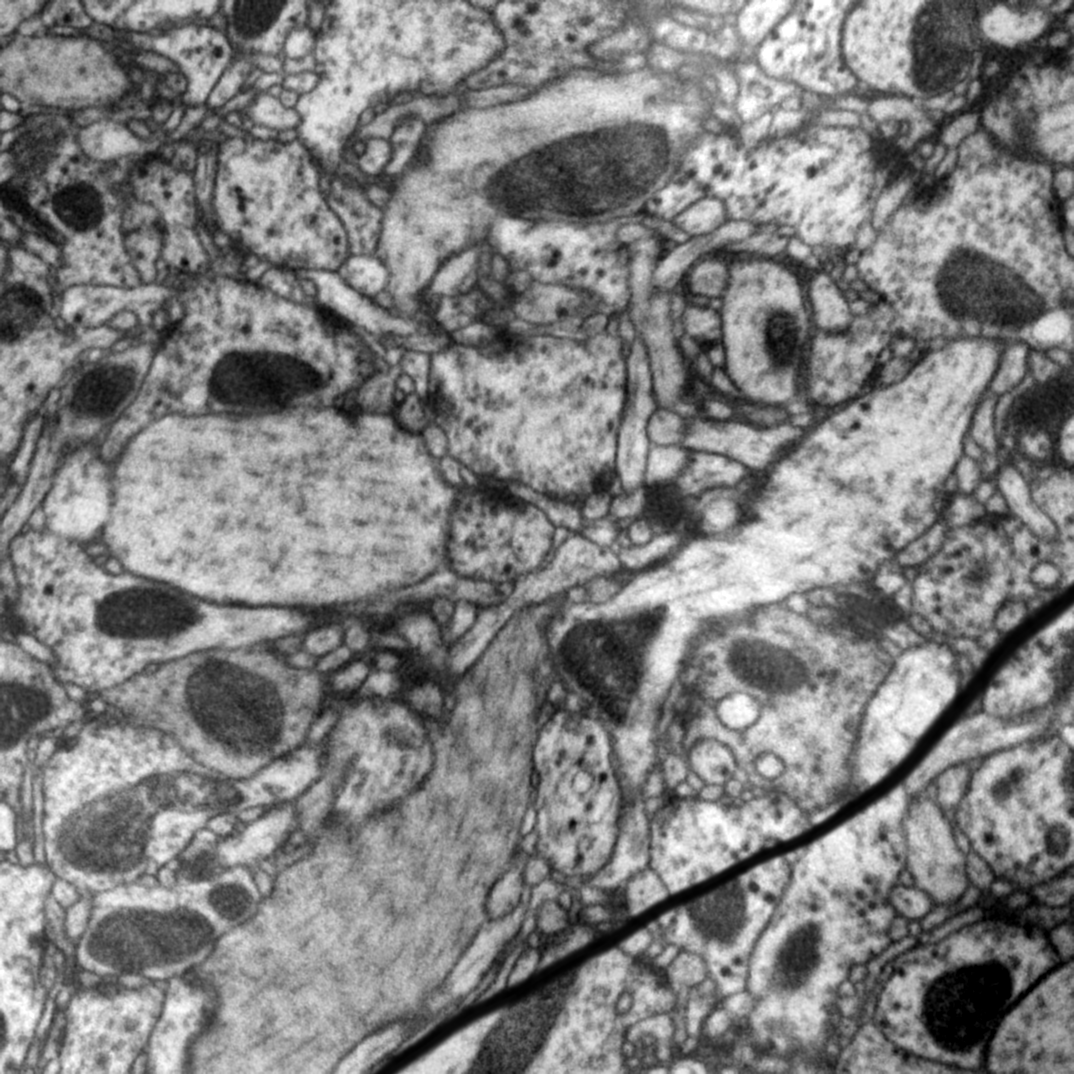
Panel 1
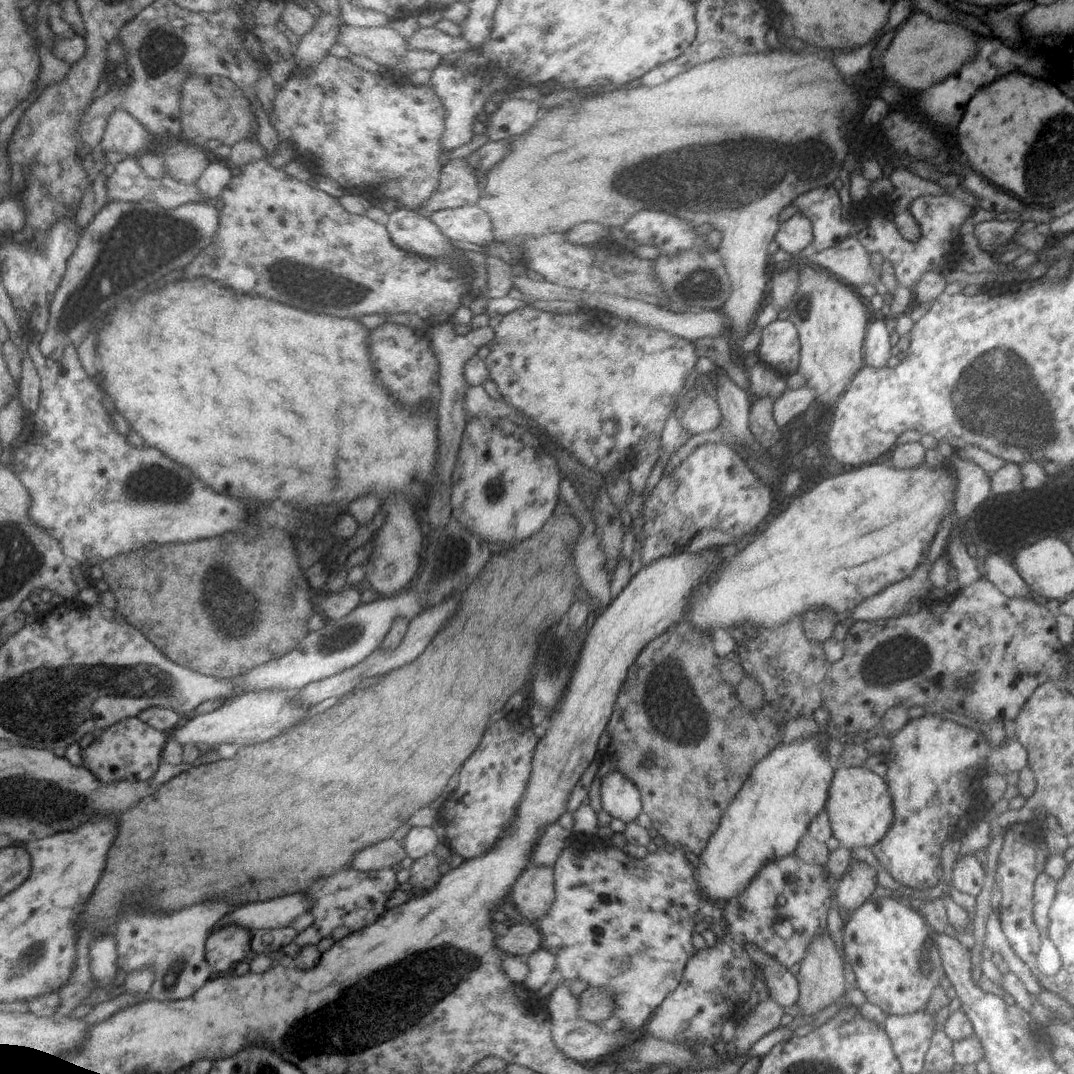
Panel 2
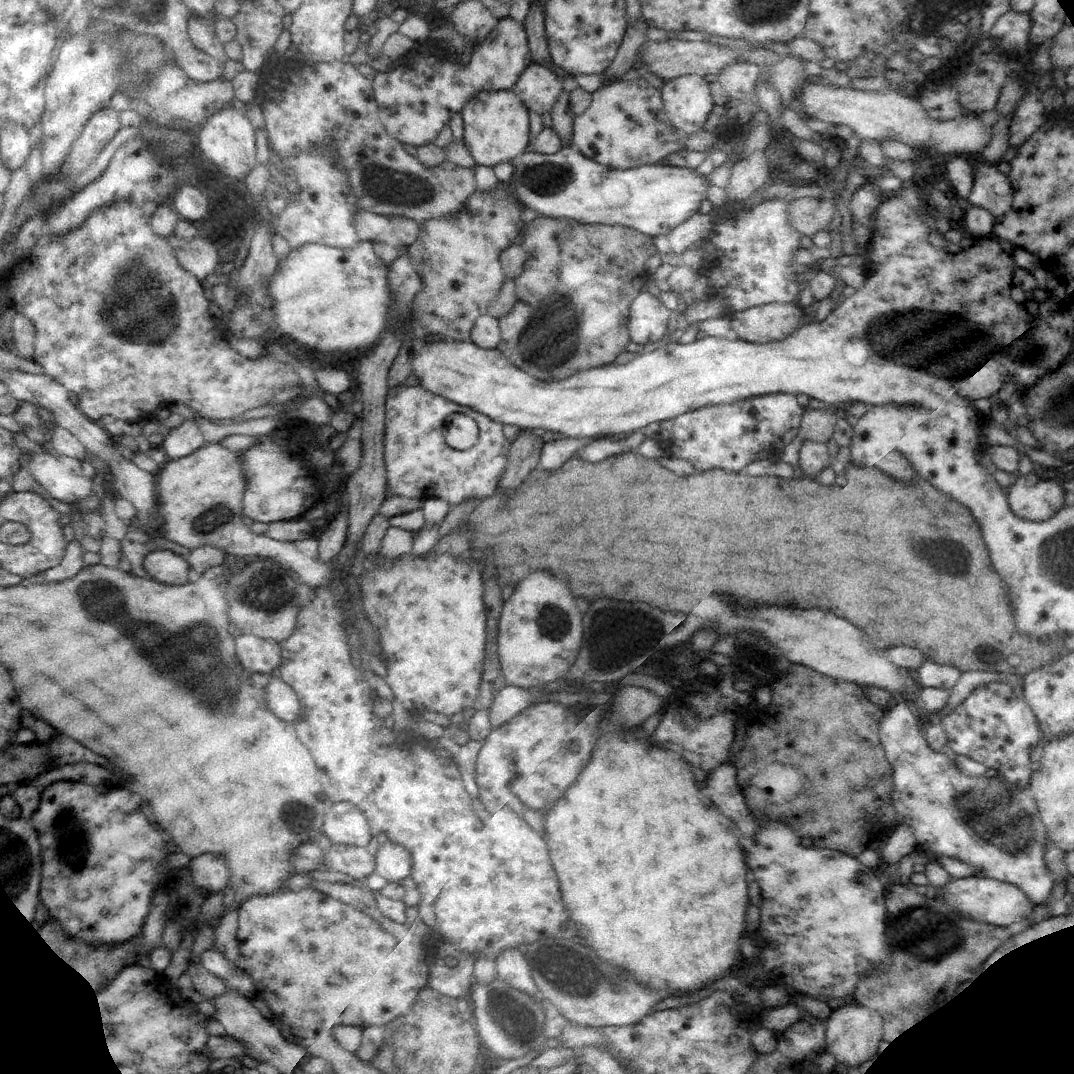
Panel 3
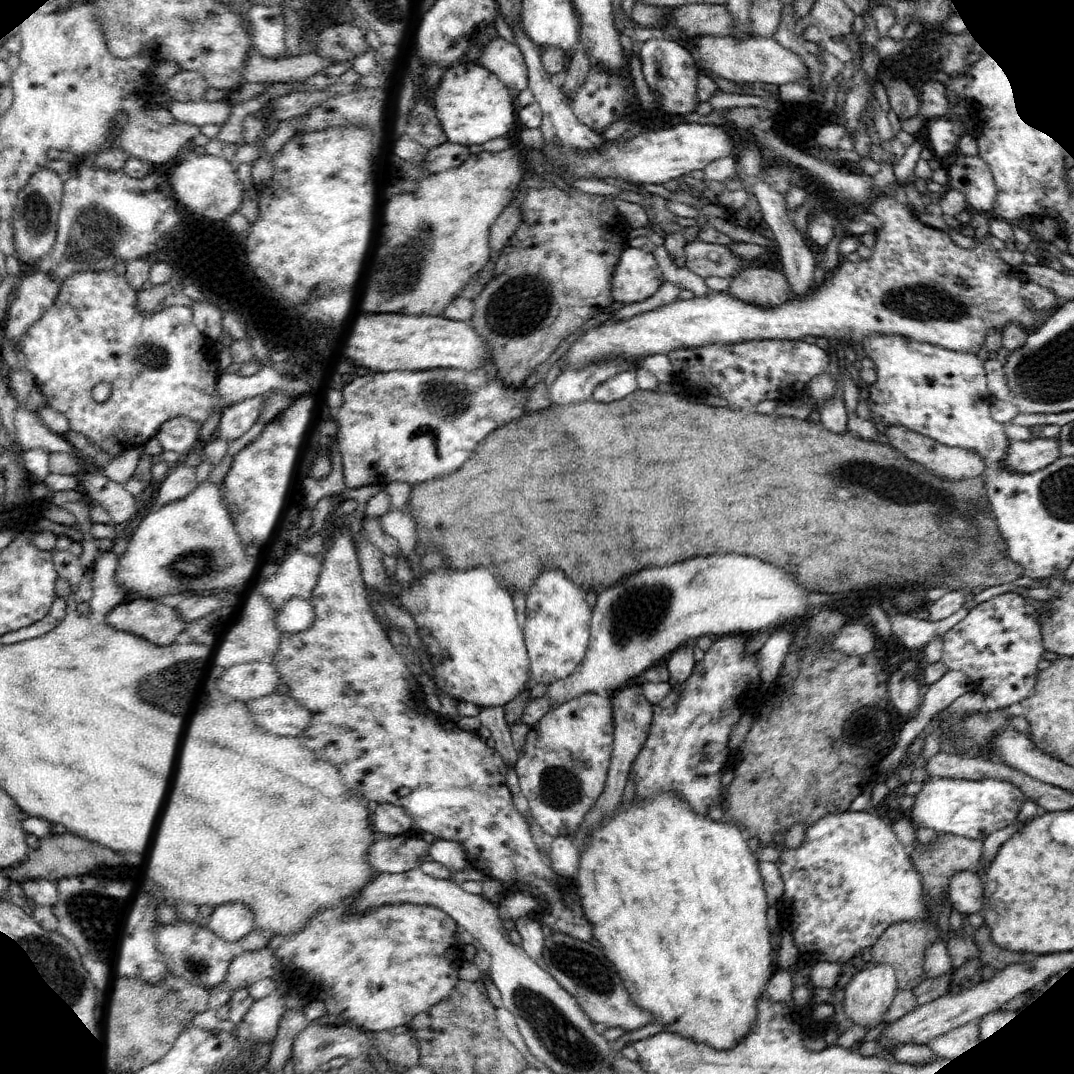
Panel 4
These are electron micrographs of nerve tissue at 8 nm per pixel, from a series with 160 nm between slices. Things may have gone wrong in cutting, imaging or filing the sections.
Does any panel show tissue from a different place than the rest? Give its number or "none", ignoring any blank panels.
none

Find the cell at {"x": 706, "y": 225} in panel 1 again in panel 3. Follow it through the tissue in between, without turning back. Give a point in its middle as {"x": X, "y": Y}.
{"x": 166, "y": 568}

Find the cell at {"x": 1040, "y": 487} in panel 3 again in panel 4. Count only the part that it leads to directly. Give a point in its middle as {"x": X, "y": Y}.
{"x": 1026, "y": 456}

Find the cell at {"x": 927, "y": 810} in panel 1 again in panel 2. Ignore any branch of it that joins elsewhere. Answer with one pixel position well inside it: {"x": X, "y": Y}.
{"x": 820, "y": 978}

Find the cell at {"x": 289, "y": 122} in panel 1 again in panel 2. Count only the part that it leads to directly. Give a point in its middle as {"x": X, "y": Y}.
{"x": 383, "y": 44}

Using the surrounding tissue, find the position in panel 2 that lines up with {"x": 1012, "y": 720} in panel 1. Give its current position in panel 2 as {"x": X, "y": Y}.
{"x": 905, "y": 862}

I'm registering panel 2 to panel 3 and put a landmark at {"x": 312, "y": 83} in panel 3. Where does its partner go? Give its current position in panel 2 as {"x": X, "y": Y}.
{"x": 1020, "y": 675}

